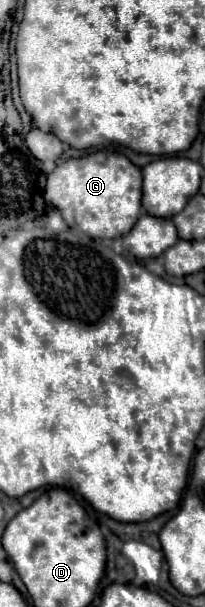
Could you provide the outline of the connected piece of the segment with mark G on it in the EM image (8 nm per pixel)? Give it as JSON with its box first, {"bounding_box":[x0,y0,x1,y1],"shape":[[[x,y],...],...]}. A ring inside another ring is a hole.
{"bounding_box":[45,150,141,238],"shape":[[[97,150],[81,158],[69,158],[57,164],[45,186],[45,202],[57,208],[71,230],[91,238],[125,236],[141,214],[141,170],[121,152]]]}

